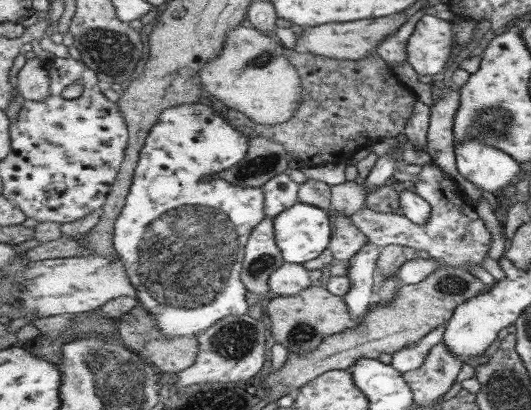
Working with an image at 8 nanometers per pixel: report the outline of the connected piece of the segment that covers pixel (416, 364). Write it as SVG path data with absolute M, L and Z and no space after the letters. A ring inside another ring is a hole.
M441 325L441 327L433 329L429 335L425 335L417 346L396 351L391 363L393 367L402 374L419 369L428 359L431 349L443 341L445 330L446 326Z

